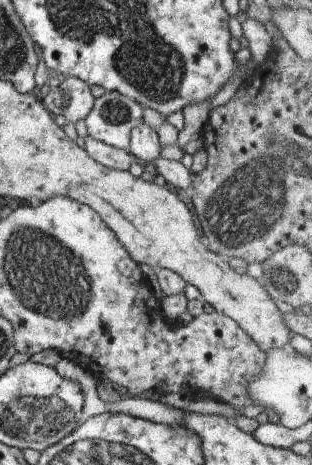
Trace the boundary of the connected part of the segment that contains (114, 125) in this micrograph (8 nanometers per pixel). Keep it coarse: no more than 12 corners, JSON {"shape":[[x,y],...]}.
{"shape":[[115,91],[83,119],[90,139],[127,151],[143,107]]}

